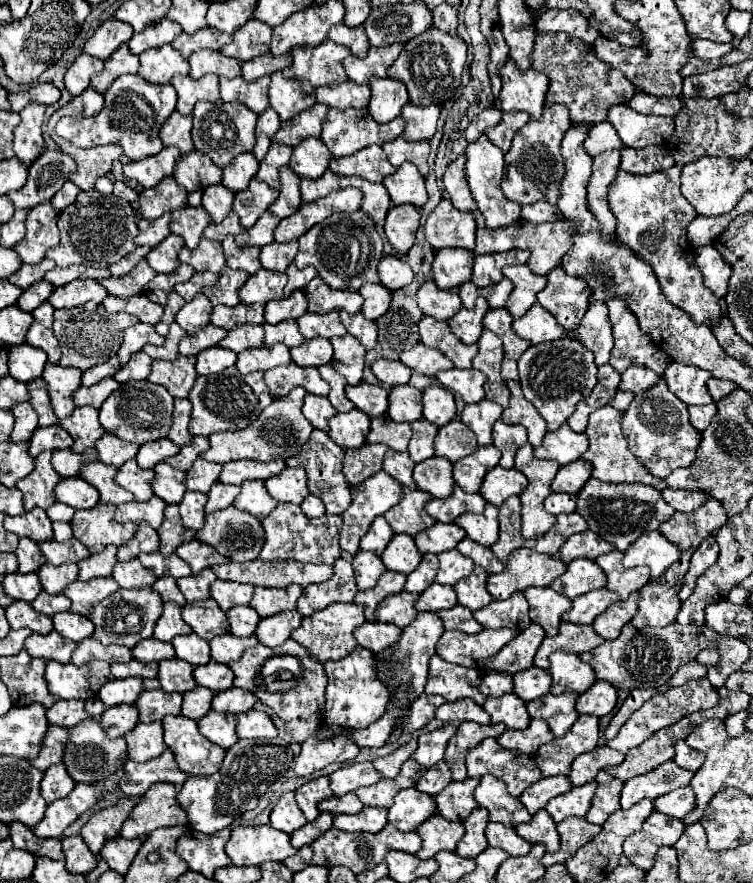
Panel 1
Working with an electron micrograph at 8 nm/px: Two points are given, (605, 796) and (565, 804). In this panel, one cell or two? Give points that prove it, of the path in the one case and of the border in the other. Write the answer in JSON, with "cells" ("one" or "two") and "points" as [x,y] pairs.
{"cells":"two","points":[[585,817],[587,815],[587,812],[589,811],[589,808],[591,807],[591,802],[597,789],[597,781],[595,779]]}

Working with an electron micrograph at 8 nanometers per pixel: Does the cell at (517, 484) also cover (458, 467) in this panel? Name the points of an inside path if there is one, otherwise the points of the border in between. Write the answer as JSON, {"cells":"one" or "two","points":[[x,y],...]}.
{"cells":"two","points":[[480,493],[481,484],[483,483],[483,480],[485,479],[487,472],[489,472],[489,470],[493,470],[493,468],[496,468],[499,465]]}

